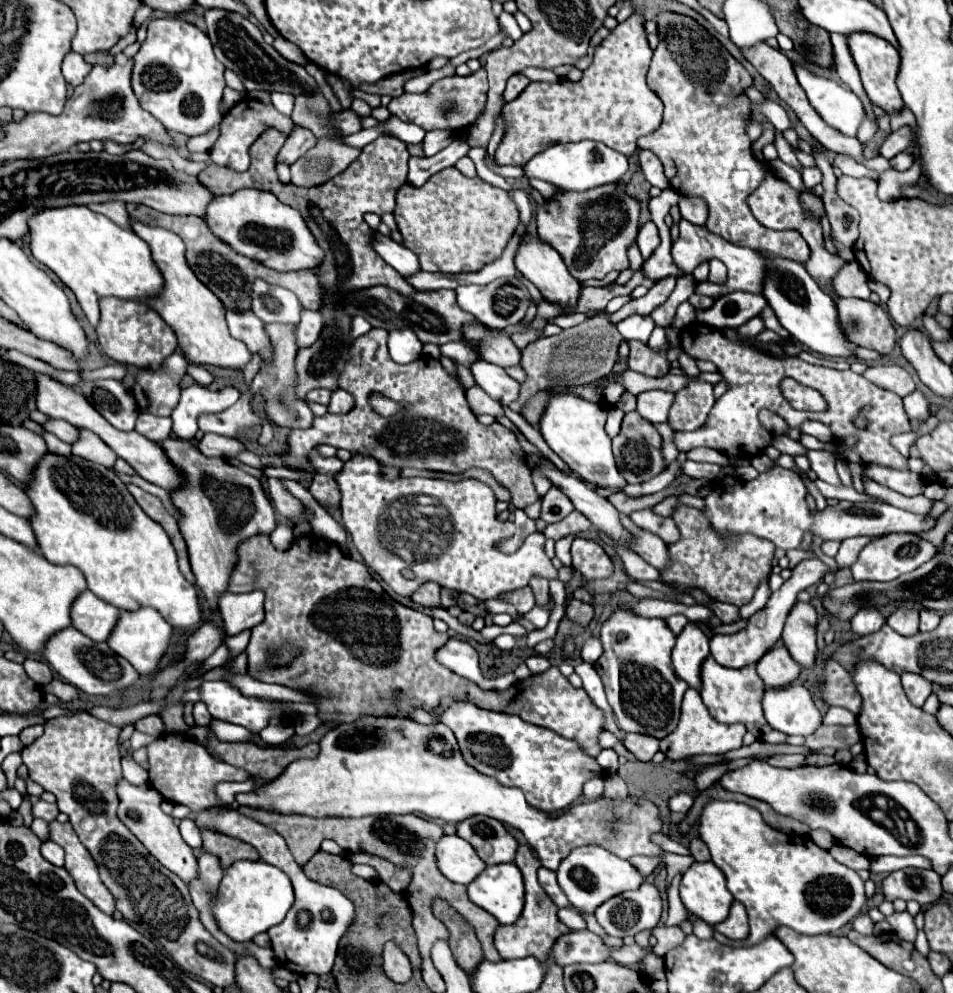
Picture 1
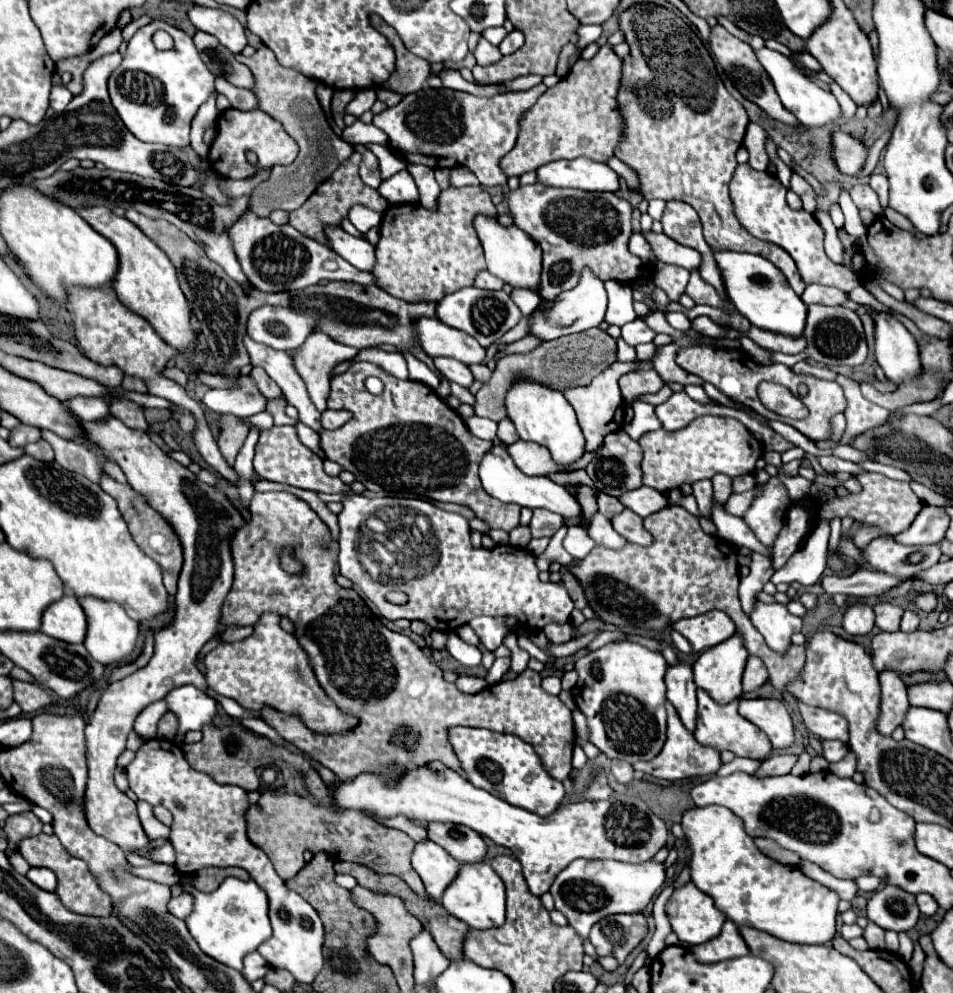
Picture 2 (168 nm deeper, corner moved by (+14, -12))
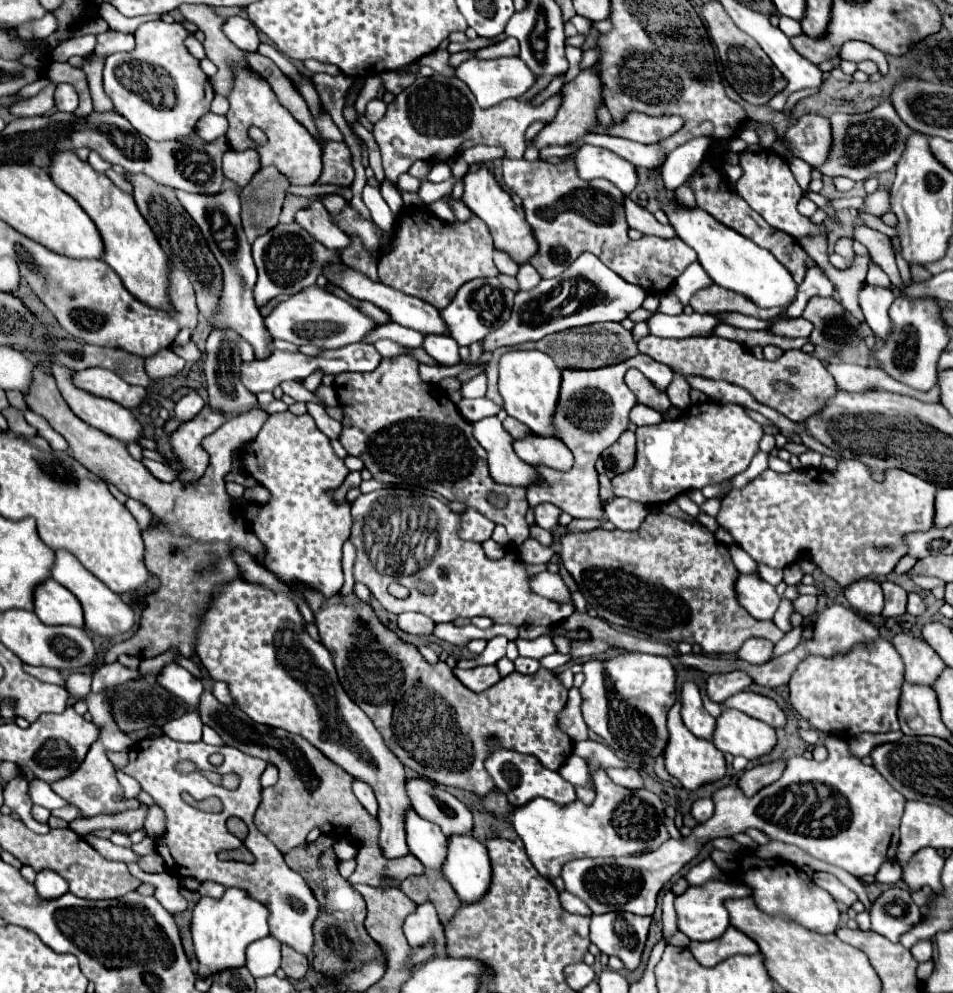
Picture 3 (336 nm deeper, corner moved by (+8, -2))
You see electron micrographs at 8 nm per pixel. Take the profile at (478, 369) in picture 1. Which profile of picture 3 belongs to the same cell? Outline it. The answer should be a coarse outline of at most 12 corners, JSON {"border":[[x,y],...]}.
{"border":[[426,335],[422,349],[440,365],[460,361],[448,335]]}

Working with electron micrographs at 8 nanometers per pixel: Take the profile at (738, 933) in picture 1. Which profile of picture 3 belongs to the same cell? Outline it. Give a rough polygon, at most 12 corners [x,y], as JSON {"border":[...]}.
{"border":[[730,927],[720,939],[690,943],[700,965],[714,967],[732,955],[756,955],[758,947]]}

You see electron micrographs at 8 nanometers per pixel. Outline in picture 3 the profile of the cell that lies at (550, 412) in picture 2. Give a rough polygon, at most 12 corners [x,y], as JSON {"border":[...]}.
{"border":[[546,353],[498,361],[504,411],[552,437],[560,369]]}

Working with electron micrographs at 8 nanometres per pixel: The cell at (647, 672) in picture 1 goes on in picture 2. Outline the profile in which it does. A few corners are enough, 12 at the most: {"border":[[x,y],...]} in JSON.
{"border":[[616,641],[576,661],[590,741],[628,763],[666,741],[666,659]]}

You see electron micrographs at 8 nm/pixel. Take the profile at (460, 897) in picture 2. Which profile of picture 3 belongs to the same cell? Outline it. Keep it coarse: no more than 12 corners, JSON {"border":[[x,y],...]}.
{"border":[[450,835],[442,873],[462,901],[488,891],[484,843]]}

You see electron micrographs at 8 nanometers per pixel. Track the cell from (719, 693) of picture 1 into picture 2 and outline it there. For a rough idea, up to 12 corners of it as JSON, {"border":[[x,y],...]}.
{"border":[[698,689],[694,737],[718,751],[766,759],[768,737],[738,713],[742,697]]}

